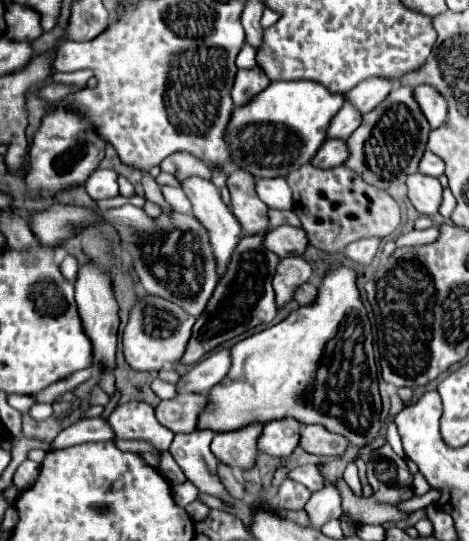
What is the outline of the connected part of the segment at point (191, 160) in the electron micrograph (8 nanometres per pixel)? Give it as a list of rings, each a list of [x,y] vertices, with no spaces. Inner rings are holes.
[[[172,153],[170,157],[166,157],[166,161],[162,161],[160,169],[172,173],[178,181],[190,175],[200,175],[210,179],[210,169],[206,167],[206,163],[198,161],[198,157],[190,157],[190,153]]]

